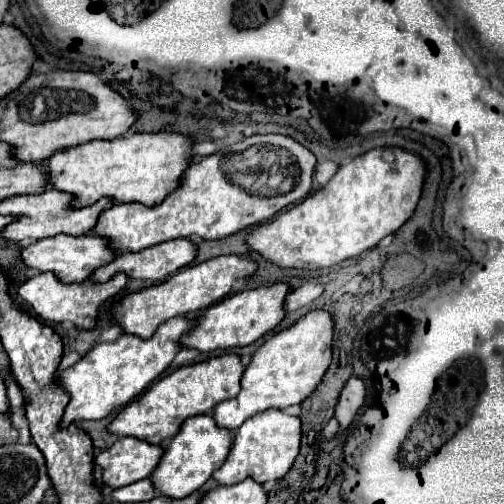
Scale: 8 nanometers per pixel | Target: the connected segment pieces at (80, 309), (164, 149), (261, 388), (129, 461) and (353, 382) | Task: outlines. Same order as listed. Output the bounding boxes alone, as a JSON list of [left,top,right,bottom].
[[18,273,128,329],[42,133,192,209],[214,311,332,429],[94,437,162,489],[334,377,364,429]]

